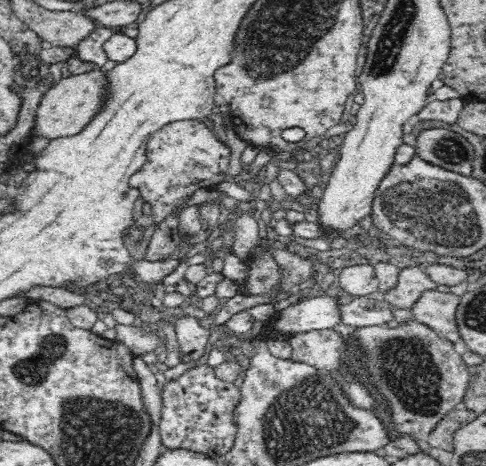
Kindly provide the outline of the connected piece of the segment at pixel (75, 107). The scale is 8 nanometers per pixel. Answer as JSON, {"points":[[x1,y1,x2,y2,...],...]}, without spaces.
{"points":[[97,70,59,80,38,102,32,124,34,126,32,137,54,140,77,135,99,107,99,91,100,85,103,84,103,75,101,70]]}

